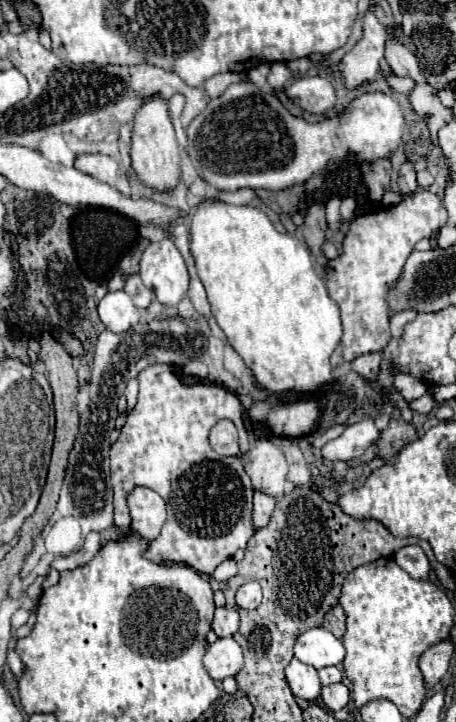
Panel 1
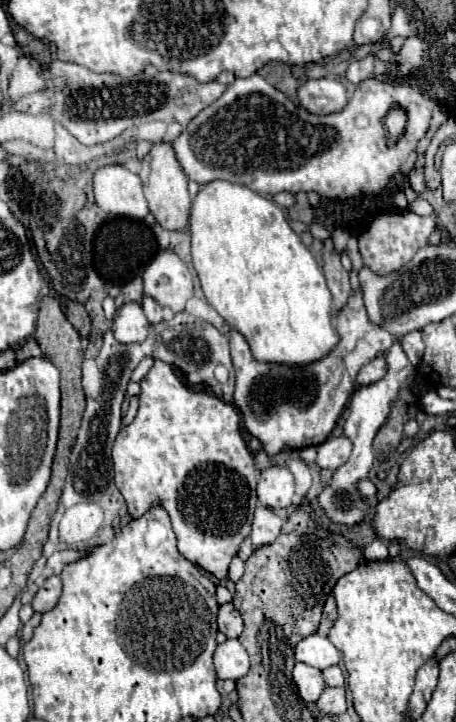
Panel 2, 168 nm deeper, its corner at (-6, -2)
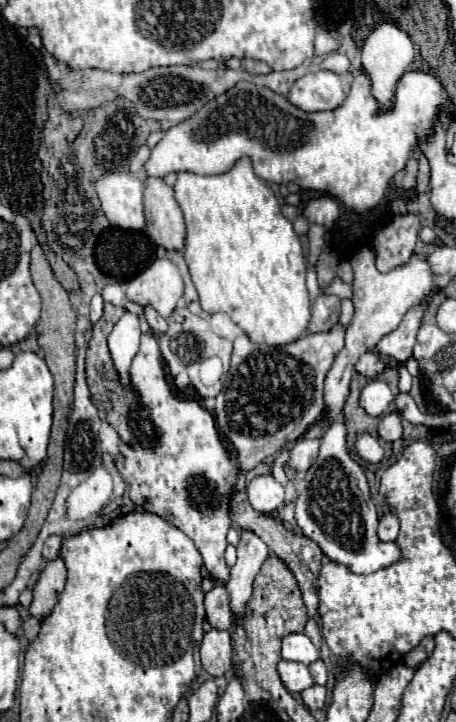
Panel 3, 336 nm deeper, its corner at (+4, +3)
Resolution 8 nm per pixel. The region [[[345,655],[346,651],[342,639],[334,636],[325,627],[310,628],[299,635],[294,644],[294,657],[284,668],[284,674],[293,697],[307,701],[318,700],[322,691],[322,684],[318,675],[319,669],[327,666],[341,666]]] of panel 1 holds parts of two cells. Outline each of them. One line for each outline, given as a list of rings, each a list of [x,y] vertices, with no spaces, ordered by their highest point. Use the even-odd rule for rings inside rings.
[[[325,627],[310,628],[294,644],[294,657],[318,671],[327,666],[341,666],[345,655],[342,639]]]
[[[293,657],[284,668],[286,680],[289,683],[293,697],[307,701],[320,698],[322,684],[319,680],[318,670]]]

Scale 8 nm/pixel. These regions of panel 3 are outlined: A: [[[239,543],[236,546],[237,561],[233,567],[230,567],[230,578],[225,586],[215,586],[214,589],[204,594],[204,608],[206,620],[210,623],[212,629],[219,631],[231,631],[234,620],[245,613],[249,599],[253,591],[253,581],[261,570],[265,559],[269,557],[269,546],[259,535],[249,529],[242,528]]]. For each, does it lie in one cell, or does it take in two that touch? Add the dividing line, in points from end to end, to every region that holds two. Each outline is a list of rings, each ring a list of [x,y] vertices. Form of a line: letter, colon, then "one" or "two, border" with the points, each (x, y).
A: two, border (225, 586), (229, 596), (229, 607), (234, 619)

